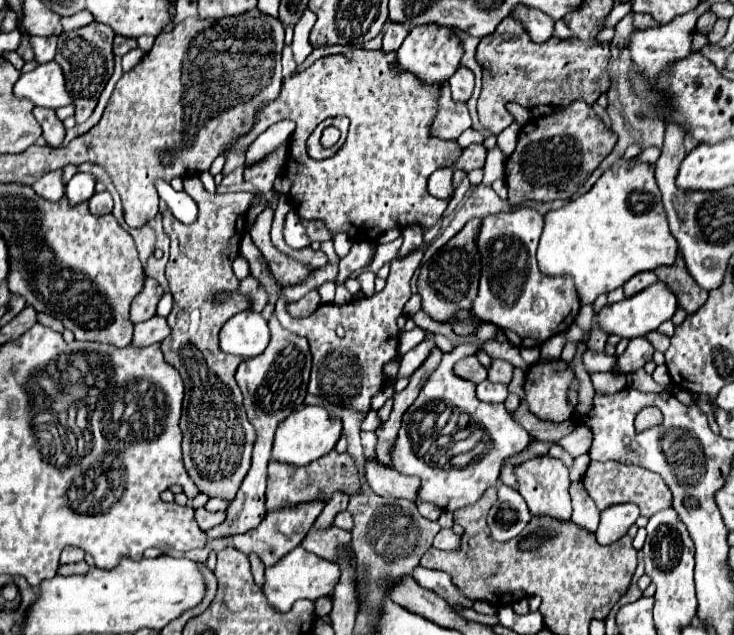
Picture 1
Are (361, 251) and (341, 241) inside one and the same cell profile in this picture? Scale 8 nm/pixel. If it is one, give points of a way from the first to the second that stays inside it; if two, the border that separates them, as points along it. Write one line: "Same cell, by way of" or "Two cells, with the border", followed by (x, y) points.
Two cells, with the border (340, 259), (348, 255), (351, 249), (352, 242)

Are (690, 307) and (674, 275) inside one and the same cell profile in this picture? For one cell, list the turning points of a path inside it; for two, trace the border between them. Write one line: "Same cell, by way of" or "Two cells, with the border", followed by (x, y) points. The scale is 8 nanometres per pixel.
Same cell, by way of (689, 307)

